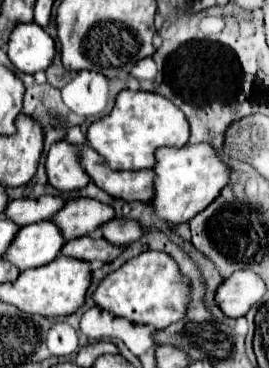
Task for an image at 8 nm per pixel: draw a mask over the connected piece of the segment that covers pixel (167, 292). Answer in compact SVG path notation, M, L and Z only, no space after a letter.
M146 251L126 261L120 269L106 275L94 293L98 307L126 317L134 323L144 323L154 329L164 329L186 315L190 303L190 285L182 283L182 273L176 261L162 251Z

